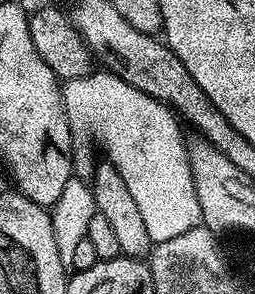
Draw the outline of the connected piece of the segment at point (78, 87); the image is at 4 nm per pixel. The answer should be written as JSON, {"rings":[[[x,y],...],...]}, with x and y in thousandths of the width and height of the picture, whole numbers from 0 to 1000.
{"rings":[[[365,245],[333,265],[275,265],[247,282],[251,378],[267,412],[306,435],[310,452],[318,442],[349,456],[424,520],[420,548],[471,588],[478,612],[494,612],[494,639],[510,639],[510,667],[525,667],[525,694],[541,694],[541,721],[557,721],[557,752],[573,759],[573,789],[588,789],[600,827],[682,816],[682,803],[745,789],[745,776],[788,765],[792,745],[737,558],[729,469],[690,422],[694,398],[647,350],[525,299],[525,286],[494,286],[494,272],[459,252],[392,248],[408,252]]]}

